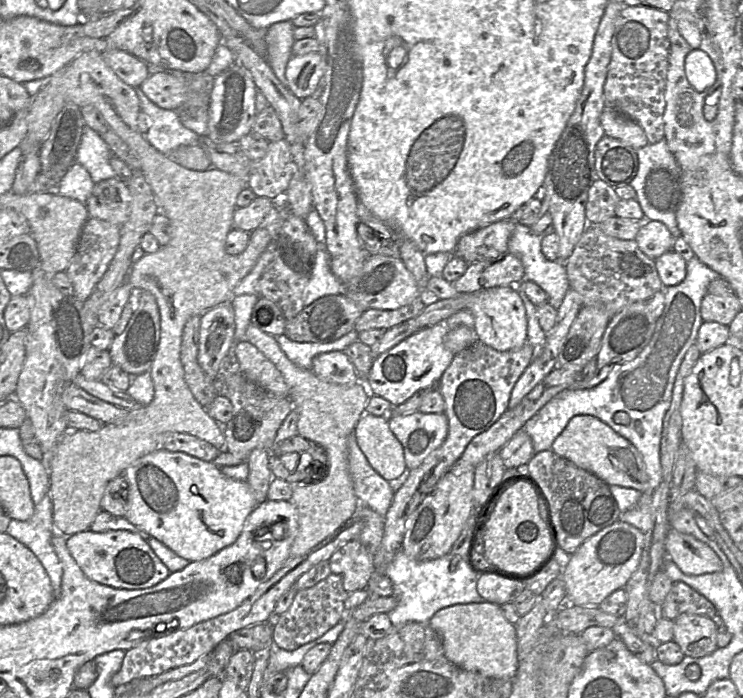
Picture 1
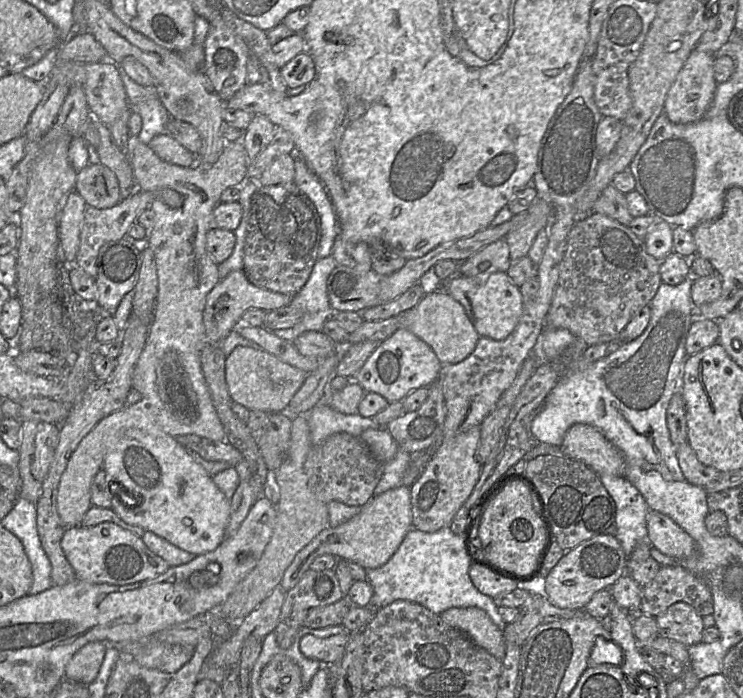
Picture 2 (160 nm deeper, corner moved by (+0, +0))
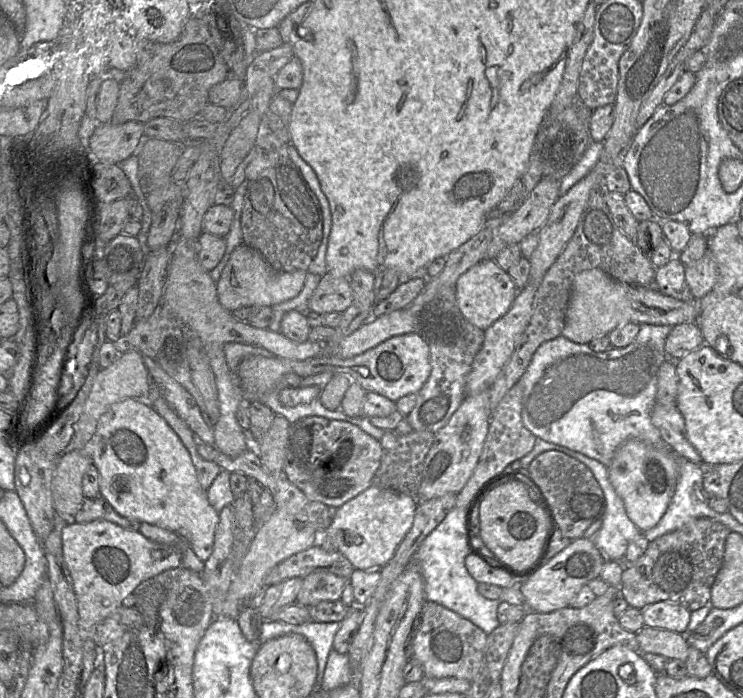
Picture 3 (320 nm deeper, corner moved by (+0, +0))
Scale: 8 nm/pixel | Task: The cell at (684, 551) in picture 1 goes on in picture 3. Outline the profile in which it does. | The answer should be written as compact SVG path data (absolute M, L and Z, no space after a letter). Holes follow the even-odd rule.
M628 439L622 443L608 466L608 479L621 498L628 518L640 532L652 529L664 516L678 475L679 463L675 455L637 439Z

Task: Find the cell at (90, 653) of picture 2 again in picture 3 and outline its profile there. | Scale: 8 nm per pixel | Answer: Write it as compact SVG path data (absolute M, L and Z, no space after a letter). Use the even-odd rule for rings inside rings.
M102 519L66 525L61 542L84 639L92 639L96 625L122 606L123 600L143 581L181 566L182 554L178 547L152 541L138 531L126 530Z

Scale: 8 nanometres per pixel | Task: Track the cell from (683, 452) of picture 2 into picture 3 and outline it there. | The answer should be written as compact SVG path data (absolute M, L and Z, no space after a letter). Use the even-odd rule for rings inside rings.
M656 402L651 411L651 422L677 457L694 464L702 463L686 438L684 419L676 406L663 406Z

